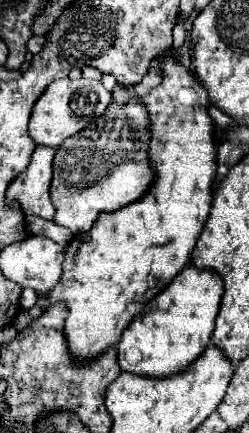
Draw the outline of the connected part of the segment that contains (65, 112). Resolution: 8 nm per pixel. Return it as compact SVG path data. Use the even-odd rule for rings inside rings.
M60 79L50 83L50 87L40 95L40 99L32 107L32 117L30 117L30 127L28 133L38 145L48 145L48 147L60 147L64 139L70 135L76 135L76 131L82 131L92 123L92 119L104 115L108 109L108 103L112 101L110 91L104 89L102 81L94 79Z

